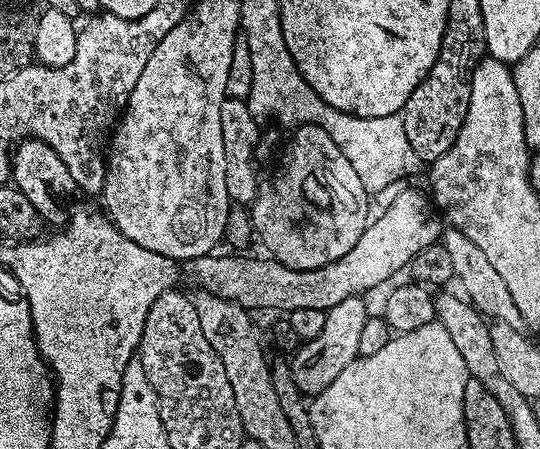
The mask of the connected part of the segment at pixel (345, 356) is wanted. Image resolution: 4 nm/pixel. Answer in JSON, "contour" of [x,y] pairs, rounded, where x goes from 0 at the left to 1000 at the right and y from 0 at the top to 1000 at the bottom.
{"contour":[[[674,659],[633,666],[622,684],[602,690],[598,737],[583,746],[583,755],[563,762],[539,795],[543,851],[556,875],[578,889],[587,878],[606,871],[620,842],[665,793],[665,753],[672,746],[672,728],[687,704],[687,688],[676,682]]]}

